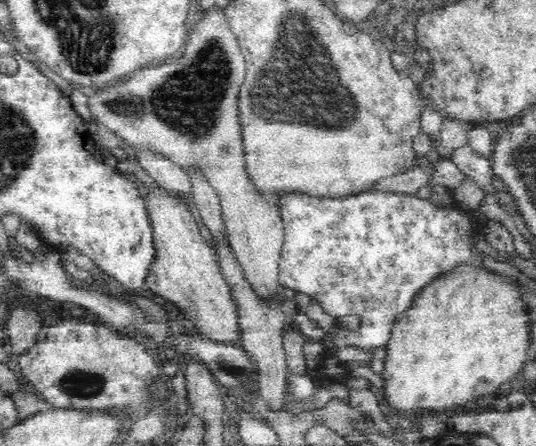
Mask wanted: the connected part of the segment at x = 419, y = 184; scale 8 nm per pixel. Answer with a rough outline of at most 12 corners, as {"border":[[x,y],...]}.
{"border":[[433,163],[379,179],[371,192],[415,194],[433,173]]}

